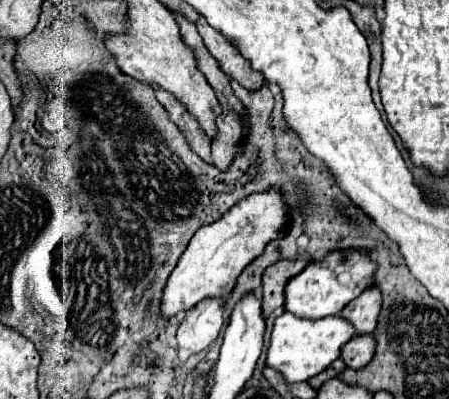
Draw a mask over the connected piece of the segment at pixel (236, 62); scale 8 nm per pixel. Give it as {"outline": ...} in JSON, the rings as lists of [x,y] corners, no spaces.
{"outline":[[[199,16],[199,20],[195,22],[195,26],[197,26],[197,32],[203,38],[203,44],[207,46],[207,50],[211,52],[211,56],[219,62],[219,66],[221,66],[221,70],[225,74],[233,76],[247,90],[261,88],[261,84],[265,82],[263,74],[251,70],[249,60],[243,58],[239,54],[239,50],[233,44],[229,44],[227,38],[223,38],[221,32],[217,32],[215,28],[211,28],[205,22],[205,16]]]}

